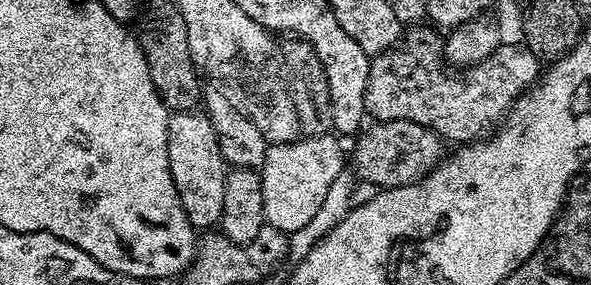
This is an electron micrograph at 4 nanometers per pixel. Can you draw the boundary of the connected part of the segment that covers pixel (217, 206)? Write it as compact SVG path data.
M199 110L172 111L169 122L169 170L181 198L181 206L196 230L211 230L219 224L225 206L225 178L229 165L221 154L217 131L210 118Z

